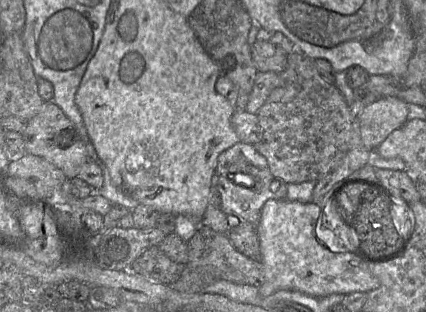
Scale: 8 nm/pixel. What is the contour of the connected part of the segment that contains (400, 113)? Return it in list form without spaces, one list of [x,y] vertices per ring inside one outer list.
[[[382,96],[377,101],[365,106],[360,119],[360,132],[364,146],[369,151],[375,151],[378,146],[396,129],[406,121],[408,103],[392,96]]]

